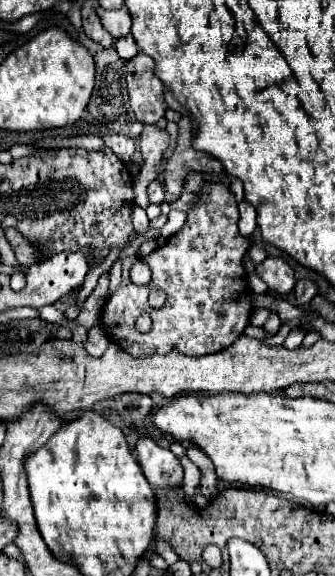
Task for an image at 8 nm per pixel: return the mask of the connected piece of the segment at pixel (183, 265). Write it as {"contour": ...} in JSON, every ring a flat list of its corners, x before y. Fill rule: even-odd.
{"contour":[[209,183,203,189,203,195,197,201,197,205,189,209,187,223,183,225,183,229,179,229,173,237,169,237,163,249,157,249,151,255,143,257,143,263,147,263,153,273,147,285,135,285,131,281,129,271,133,263,137,261,137,257,133,253,127,253,123,281,119,289,107,299,103,313,101,313,103,331,109,337,109,341,121,345,133,357,147,357,155,353,167,355,173,349,189,357,199,357,199,355,217,353,219,349,225,349,227,345,231,345,241,335,251,315,251,299,249,299,249,289,247,289,247,279,245,279,245,269,243,269,243,255,251,247,251,237,249,239,241,237,237,229,237,219,239,219,239,213,237,213,237,203,235,203,233,193,221,183],[153,289,161,289,167,295,167,301,161,309,151,309,147,303,149,291],[141,313,149,313,153,319,151,331,147,333,139,333,135,329,135,321]]}

